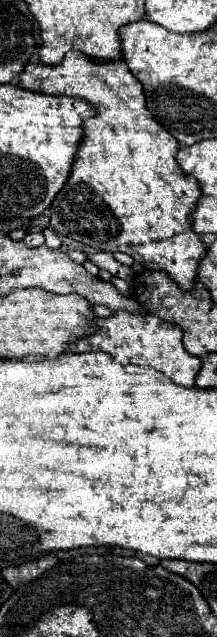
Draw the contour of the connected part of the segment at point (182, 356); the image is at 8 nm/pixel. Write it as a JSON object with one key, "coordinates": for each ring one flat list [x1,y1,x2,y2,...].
{"coordinates":[[115,312,109,318,99,318,97,320,97,334,89,338,81,338,73,342,67,350,81,354,81,352,107,352,119,364,139,364,139,366,151,366,157,372,165,376,165,380,171,380,175,384,193,388,195,386,195,376,201,370,201,358,191,356,183,348,183,332,177,324,165,322,155,314,141,314,141,312]]}

